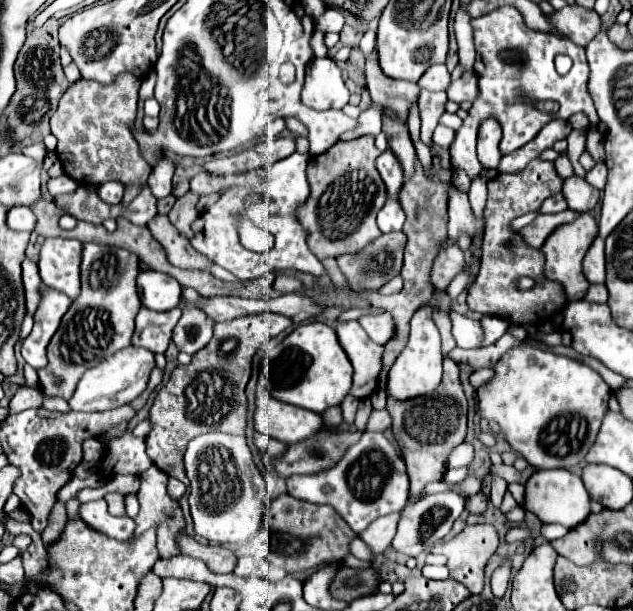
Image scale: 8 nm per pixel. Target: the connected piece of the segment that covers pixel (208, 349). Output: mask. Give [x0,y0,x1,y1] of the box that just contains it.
[147,314,293,486]

